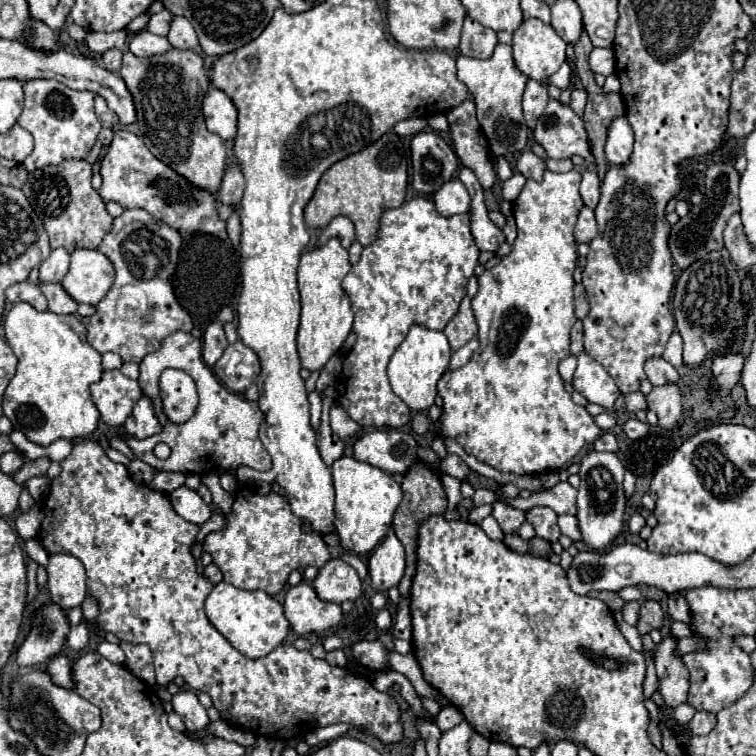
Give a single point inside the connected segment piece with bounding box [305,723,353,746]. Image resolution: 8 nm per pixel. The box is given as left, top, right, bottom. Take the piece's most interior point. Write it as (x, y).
(329, 733)

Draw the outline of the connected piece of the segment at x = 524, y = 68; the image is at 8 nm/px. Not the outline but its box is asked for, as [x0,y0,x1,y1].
[513,18,567,84]

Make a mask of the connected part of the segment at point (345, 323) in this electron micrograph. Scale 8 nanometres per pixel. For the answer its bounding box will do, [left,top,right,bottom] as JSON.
[297,238,353,370]

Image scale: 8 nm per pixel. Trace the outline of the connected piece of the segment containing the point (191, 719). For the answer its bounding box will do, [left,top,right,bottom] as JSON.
[173,690,209,730]

